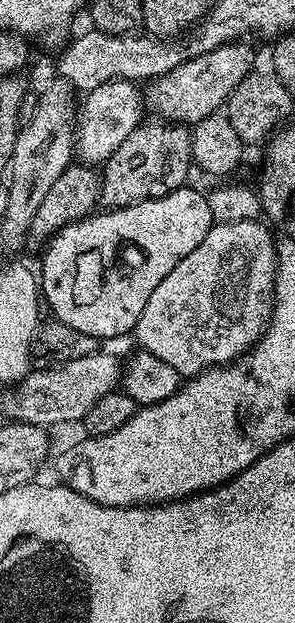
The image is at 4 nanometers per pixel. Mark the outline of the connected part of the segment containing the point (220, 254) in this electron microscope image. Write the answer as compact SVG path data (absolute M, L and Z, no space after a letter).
M255 220L215 223L208 237L204 237L204 241L200 241L200 245L196 245L196 249L160 281L160 285L156 285L152 297L148 297L148 305L144 305L144 313L140 313L140 321L136 321L132 332L133 338L138 338L137 346L172 365L182 377L199 375L207 367L221 367L246 354L265 333L270 308L274 306L278 249L276 239L270 236L265 225L265 222Z

